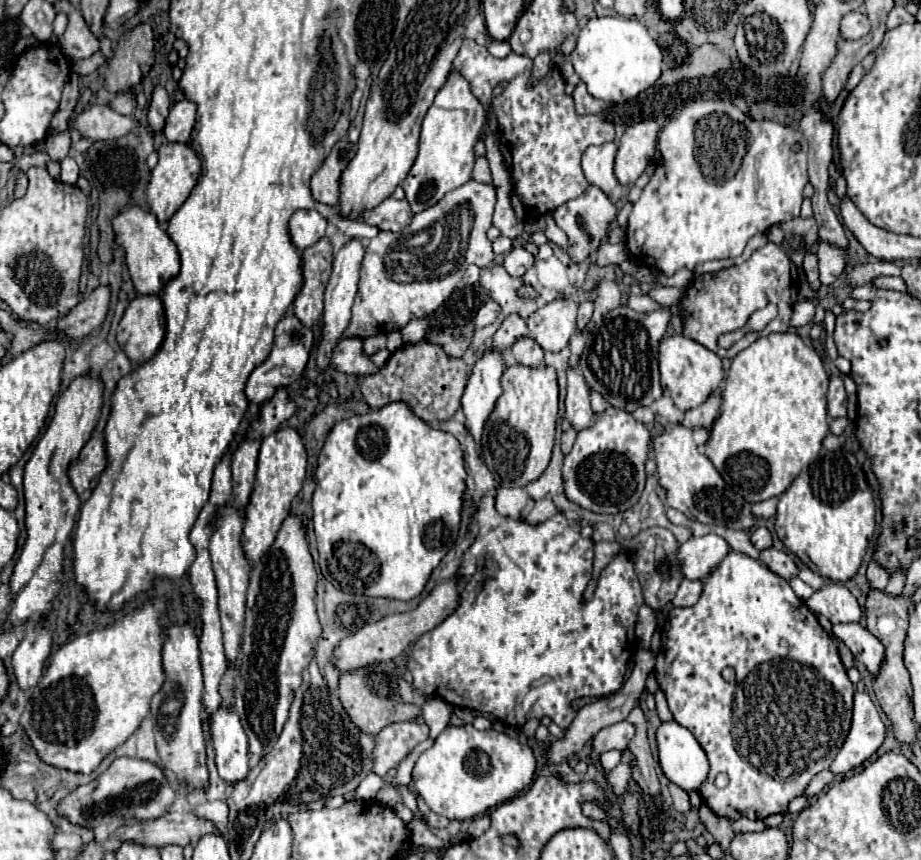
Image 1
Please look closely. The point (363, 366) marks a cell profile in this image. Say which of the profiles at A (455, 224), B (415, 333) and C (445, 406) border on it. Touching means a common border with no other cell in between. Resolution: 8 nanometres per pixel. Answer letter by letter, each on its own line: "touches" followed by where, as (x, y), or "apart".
A: touches (353, 336)
B: apart
C: touches (370, 373)

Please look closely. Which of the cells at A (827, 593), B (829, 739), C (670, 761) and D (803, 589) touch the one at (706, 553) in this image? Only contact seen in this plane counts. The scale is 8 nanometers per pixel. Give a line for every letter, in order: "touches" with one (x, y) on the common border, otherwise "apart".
A: apart
B: touches (717, 564)
C: apart
D: apart

